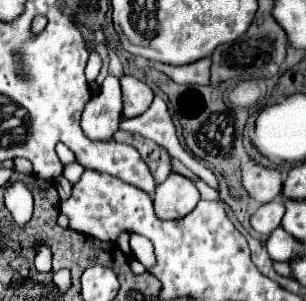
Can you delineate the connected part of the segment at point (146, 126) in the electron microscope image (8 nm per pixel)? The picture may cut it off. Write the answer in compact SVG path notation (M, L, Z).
M160 95L154 97L154 101L152 101L152 105L150 105L150 109L146 113L142 113L136 119L124 119L120 123L120 129L130 131L130 133L138 133L138 135L148 137L148 139L156 141L158 145L166 147L172 157L180 159L194 175L198 175L206 185L210 185L214 191L218 191L218 187L220 187L218 177L210 169L202 167L198 163L198 159L194 159L180 145L180 141L176 137L176 127L172 123L172 117L170 117L168 107L166 107L166 103L164 103L164 99Z

